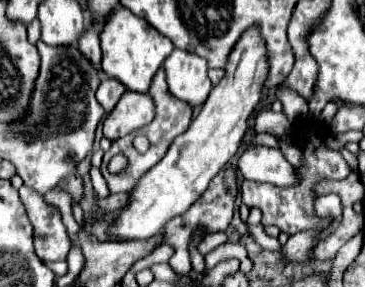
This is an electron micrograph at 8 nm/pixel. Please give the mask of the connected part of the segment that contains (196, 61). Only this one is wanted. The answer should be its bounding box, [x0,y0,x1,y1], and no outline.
[163,50,211,108]

